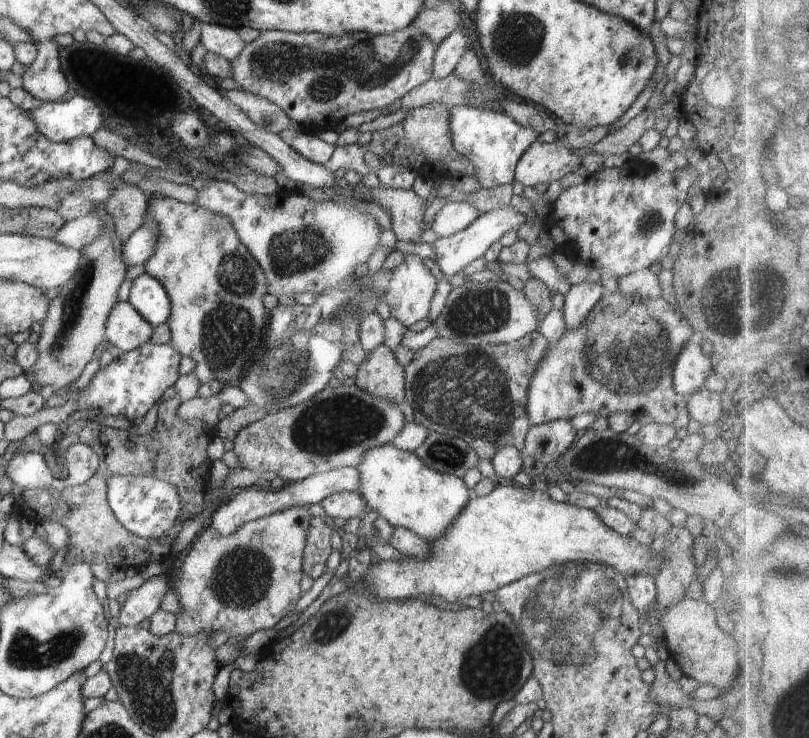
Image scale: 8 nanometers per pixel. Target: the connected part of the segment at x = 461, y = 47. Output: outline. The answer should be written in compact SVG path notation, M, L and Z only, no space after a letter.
M465 27L456 30L437 46L433 63L433 78L442 79L453 73L454 68L468 50L468 35Z

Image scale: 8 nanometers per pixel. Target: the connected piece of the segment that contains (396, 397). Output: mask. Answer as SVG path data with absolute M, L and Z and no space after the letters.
M384 344L366 354L366 358L359 365L358 374L355 377L355 386L358 386L361 390L382 399L390 399L394 403L404 404L406 391L405 368L398 364L394 350L390 350Z

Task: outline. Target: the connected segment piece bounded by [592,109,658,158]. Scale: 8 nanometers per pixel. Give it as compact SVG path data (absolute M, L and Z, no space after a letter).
M648 109L638 114L627 126L617 131L612 131L603 140L600 140L592 151L603 155L605 158L610 155L629 152L631 146L640 141L640 138L649 129L655 129L658 114Z

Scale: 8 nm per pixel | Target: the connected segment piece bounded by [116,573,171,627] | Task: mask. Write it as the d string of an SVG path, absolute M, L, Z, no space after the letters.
M168 573L146 580L137 590L129 592L121 606L116 625L137 627L145 618L151 618L160 608L170 588Z

